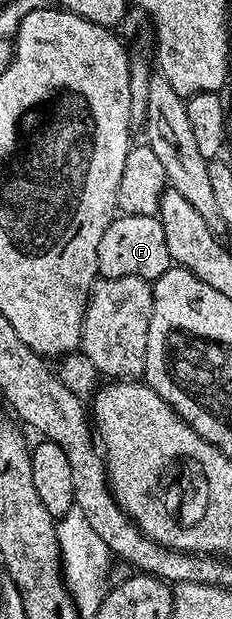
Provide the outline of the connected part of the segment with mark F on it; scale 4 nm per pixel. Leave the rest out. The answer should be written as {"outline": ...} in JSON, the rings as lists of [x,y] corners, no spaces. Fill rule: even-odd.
{"outline":[[[120,213],[105,228],[105,236],[101,236],[101,244],[97,244],[97,268],[99,278],[120,278],[121,276],[137,276],[149,283],[154,283],[172,266],[169,247],[165,245],[165,228],[161,228],[158,217],[133,216]]]}

